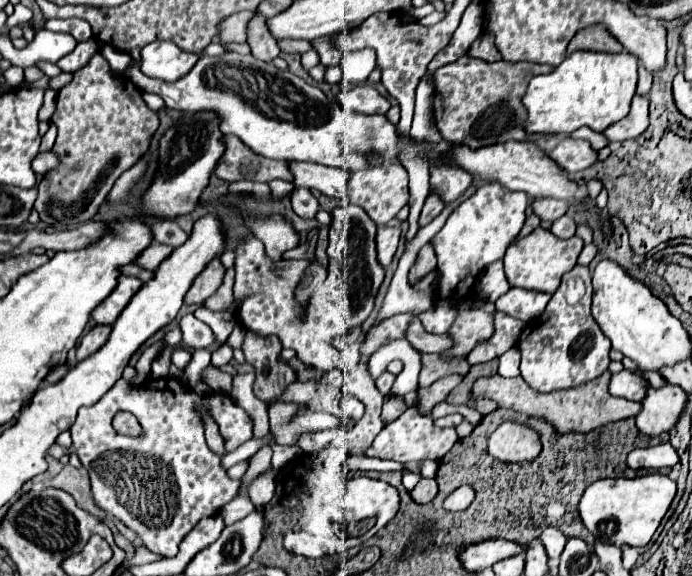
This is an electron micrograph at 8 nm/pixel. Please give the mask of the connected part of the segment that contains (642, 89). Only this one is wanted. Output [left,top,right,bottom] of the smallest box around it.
[638,64,652,96]

